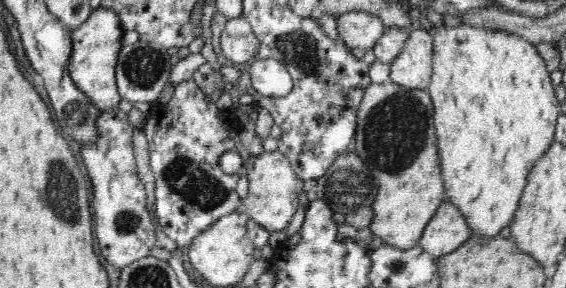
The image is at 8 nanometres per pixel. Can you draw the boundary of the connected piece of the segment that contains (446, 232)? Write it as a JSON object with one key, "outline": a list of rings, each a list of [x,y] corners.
{"outline":[[[444,200],[425,226],[419,245],[438,258],[462,246],[470,236],[468,219],[454,203]]]}

